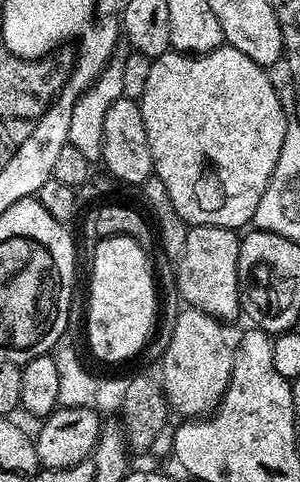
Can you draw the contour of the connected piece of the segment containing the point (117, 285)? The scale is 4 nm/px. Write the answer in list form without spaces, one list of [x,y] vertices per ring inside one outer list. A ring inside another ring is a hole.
[[[108,236],[97,241],[94,248],[94,265],[90,268],[90,305],[86,308],[86,340],[90,343],[90,352],[98,360],[106,364],[118,364],[121,360],[130,360],[146,344],[150,331],[154,328],[154,272],[150,269],[150,260],[147,249],[140,247],[136,241],[127,236]]]

